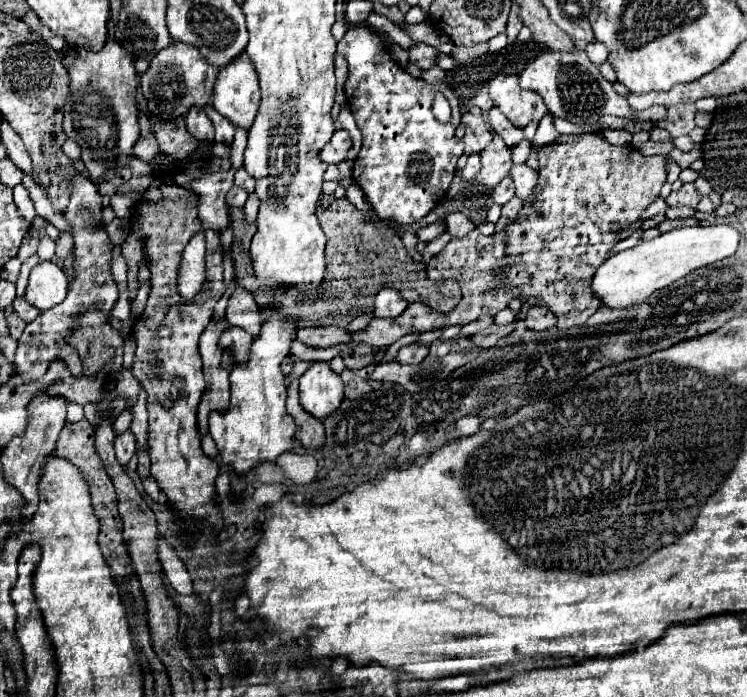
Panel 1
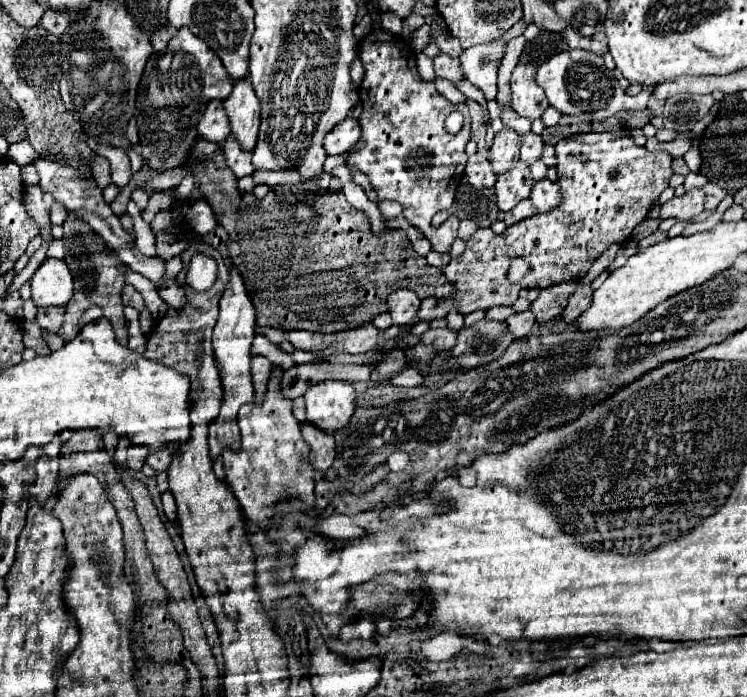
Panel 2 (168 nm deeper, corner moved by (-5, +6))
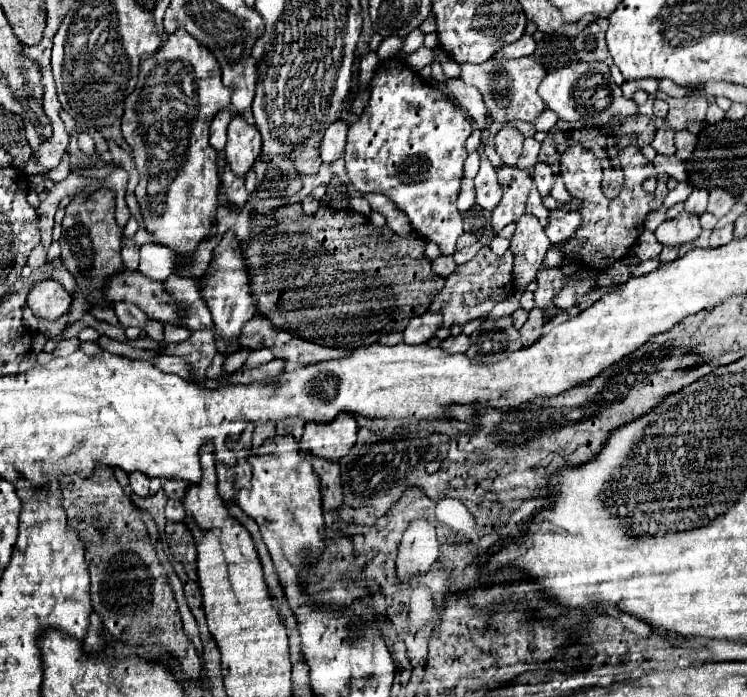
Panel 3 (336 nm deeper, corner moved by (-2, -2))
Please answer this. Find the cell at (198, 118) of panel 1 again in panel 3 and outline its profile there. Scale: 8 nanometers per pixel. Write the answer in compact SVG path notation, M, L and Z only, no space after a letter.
M230 108L218 112L210 124L210 146L220 152L226 146L226 128L230 124L230 118L234 116L234 112Z

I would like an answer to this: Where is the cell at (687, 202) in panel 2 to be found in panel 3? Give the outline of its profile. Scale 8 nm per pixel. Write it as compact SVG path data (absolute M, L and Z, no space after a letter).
M682 212L678 218L662 222L656 230L656 238L660 244L666 246L684 246L688 242L694 242L700 236L700 232L702 228L698 216Z

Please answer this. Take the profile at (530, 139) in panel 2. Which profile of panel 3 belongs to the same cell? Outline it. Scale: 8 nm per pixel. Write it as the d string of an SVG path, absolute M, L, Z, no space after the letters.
M542 162L536 164L534 184L536 184L536 188L538 188L538 192L540 192L542 198L550 196L550 190L552 190L552 186L554 186L554 172L552 172L552 168L546 166L546 164L542 164Z

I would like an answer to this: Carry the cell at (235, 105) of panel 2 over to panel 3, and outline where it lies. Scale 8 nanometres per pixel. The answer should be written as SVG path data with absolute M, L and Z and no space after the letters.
M234 116L228 126L228 144L224 148L226 162L236 176L246 176L254 160L262 152L262 140L256 126L246 126L242 116Z

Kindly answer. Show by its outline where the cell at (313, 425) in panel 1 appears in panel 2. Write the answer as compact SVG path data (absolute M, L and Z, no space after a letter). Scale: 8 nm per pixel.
M307 422L301 424L301 432L305 442L311 446L309 460L317 472L325 472L335 458L335 440L333 434L325 434L323 430L317 430L315 426L309 426Z

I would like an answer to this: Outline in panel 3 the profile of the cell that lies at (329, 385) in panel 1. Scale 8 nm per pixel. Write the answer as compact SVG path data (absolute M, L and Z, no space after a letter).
M340 414L328 424L306 424L300 450L312 456L338 462L356 444L356 420L352 414Z

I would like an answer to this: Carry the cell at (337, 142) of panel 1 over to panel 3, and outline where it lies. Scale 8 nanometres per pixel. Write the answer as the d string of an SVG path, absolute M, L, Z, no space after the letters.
M336 120L326 128L320 146L320 154L324 162L334 162L342 156L346 146L346 132L348 132L348 124L342 120Z

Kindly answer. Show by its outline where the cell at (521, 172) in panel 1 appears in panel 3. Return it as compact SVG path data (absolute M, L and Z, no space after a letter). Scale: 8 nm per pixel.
M554 210L554 212L550 212L546 236L550 238L552 246L562 246L562 242L568 242L570 238L574 238L578 226L582 226L582 218L578 212Z

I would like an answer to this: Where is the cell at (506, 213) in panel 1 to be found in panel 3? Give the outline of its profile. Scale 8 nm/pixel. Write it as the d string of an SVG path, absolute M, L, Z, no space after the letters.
M524 214L516 222L516 234L510 240L510 250L514 254L514 286L526 290L526 286L536 278L536 272L550 248L544 228L538 218Z

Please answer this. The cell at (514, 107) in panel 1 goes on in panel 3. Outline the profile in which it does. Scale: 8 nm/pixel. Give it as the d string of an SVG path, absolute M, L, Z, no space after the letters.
M534 56L510 58L510 60L490 58L484 64L462 64L462 80L466 84L476 86L482 92L486 108L494 122L510 122L510 120L534 122L534 118L542 114L542 110L546 108L542 98L536 92L544 76L546 76L546 70Z

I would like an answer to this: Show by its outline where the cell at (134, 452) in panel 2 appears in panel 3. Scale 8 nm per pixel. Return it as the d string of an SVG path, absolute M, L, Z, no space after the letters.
M130 474L130 488L132 488L132 492L134 492L136 496L146 498L146 496L150 494L150 492L148 492L150 480L146 480L144 474Z

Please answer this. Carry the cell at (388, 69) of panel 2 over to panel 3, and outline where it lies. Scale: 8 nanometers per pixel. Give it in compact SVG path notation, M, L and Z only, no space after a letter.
M390 58L380 62L370 82L368 106L348 128L346 170L356 190L378 192L394 200L410 218L416 234L436 242L448 256L456 252L456 240L464 232L456 198L468 156L464 144L470 134L470 118L444 90L430 86L404 60Z

